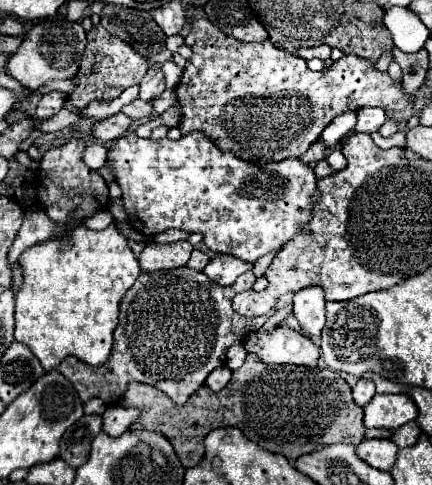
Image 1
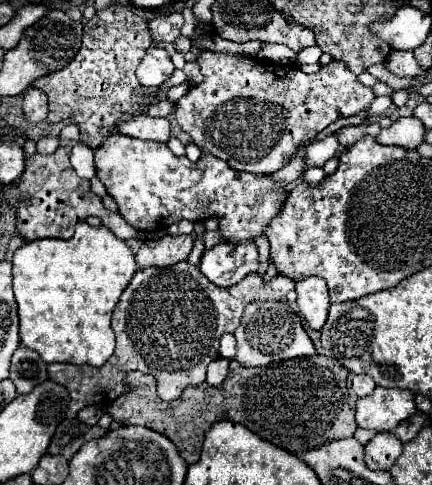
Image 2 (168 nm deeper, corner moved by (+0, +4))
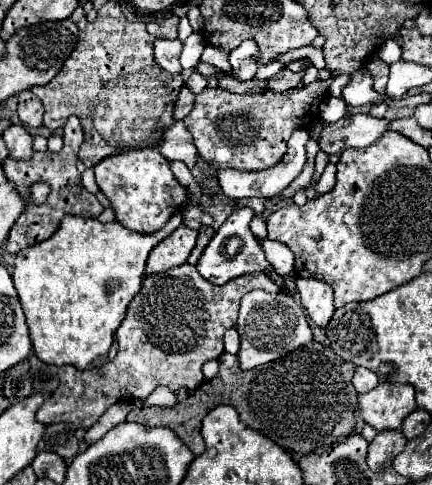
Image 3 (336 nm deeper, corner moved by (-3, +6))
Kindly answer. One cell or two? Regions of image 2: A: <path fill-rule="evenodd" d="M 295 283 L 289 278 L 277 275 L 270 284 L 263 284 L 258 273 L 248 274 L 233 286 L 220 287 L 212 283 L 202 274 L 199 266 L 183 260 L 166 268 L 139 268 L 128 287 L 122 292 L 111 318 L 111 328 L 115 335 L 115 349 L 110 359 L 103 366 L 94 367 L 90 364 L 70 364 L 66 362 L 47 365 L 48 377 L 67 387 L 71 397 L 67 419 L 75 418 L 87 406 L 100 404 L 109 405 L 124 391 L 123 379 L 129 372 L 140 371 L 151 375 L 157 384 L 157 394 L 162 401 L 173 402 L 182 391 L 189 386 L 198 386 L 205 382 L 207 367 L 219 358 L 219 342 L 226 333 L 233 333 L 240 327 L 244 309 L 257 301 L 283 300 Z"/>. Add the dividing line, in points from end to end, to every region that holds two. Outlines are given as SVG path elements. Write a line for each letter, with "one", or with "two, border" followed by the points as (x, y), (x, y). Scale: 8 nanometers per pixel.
A: one

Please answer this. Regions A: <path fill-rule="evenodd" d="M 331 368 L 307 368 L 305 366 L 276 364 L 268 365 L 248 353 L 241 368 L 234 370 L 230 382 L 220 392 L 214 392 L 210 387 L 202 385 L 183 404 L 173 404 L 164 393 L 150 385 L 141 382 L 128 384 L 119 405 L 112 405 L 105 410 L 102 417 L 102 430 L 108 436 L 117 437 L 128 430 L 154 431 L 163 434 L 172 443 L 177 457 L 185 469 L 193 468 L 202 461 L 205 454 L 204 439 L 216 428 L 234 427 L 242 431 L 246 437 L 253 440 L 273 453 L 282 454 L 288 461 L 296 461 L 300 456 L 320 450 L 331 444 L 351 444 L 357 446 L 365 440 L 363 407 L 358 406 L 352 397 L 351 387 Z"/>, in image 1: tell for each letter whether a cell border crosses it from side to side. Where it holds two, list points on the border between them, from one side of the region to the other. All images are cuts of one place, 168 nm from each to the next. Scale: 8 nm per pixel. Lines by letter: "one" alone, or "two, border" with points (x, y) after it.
A: two, border (118, 405), (126, 408), (134, 407), (138, 411), (138, 415), (130, 426), (131, 428)

